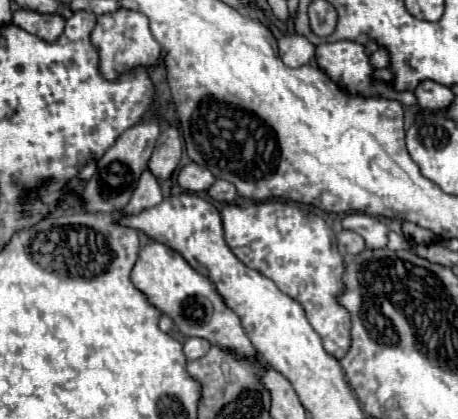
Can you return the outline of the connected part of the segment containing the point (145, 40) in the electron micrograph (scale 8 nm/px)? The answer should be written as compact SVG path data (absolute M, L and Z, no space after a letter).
M121 8L113 14L99 16L93 32L91 32L91 44L99 52L99 72L109 82L117 82L121 74L131 72L137 66L157 66L161 58L161 44L153 38L149 30L149 20L145 14Z

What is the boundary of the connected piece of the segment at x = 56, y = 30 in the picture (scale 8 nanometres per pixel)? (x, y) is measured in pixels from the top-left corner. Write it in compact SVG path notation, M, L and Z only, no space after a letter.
M17 10L13 22L45 42L55 42L65 26L65 20L59 14L37 14L31 10Z

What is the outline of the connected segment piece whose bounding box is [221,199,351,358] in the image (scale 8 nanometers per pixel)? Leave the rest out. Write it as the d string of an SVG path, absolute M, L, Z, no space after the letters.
M268 200L265 202L251 202L245 206L245 208L241 208L241 206L225 206L223 210L221 210L221 218L223 218L223 226L225 226L225 240L229 242L229 248L233 250L233 254L237 254L237 258L241 258L241 262L245 262L245 266L253 266L253 270L257 270L257 272L261 272L263 276L267 276L267 278L271 278L275 284L277 284L277 288L281 290L281 292L285 292L285 294L289 294L291 298L295 298L303 308L305 308L305 314L307 314L307 320L311 322L311 326L315 328L315 332L323 338L323 346L325 346L325 350L329 352L329 354L333 354L335 358L343 358L343 354L349 350L349 344L351 344L351 340L349 340L349 314L347 314L347 310L343 308L343 306L339 306L337 302L335 302L335 298L337 298L337 294L341 292L341 274L343 274L343 256L339 254L339 250L337 250L337 244L335 244L335 232L325 224L325 220L321 218L321 216L315 216L315 214L311 214L311 212L305 212L305 210L299 210L297 204L293 206L291 204L285 204L285 202L281 202L279 200Z

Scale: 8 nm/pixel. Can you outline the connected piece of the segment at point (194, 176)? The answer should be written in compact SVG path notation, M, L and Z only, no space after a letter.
M191 162L179 170L177 182L187 192L205 192L215 182L215 176L205 170L205 166L197 166L195 162Z

